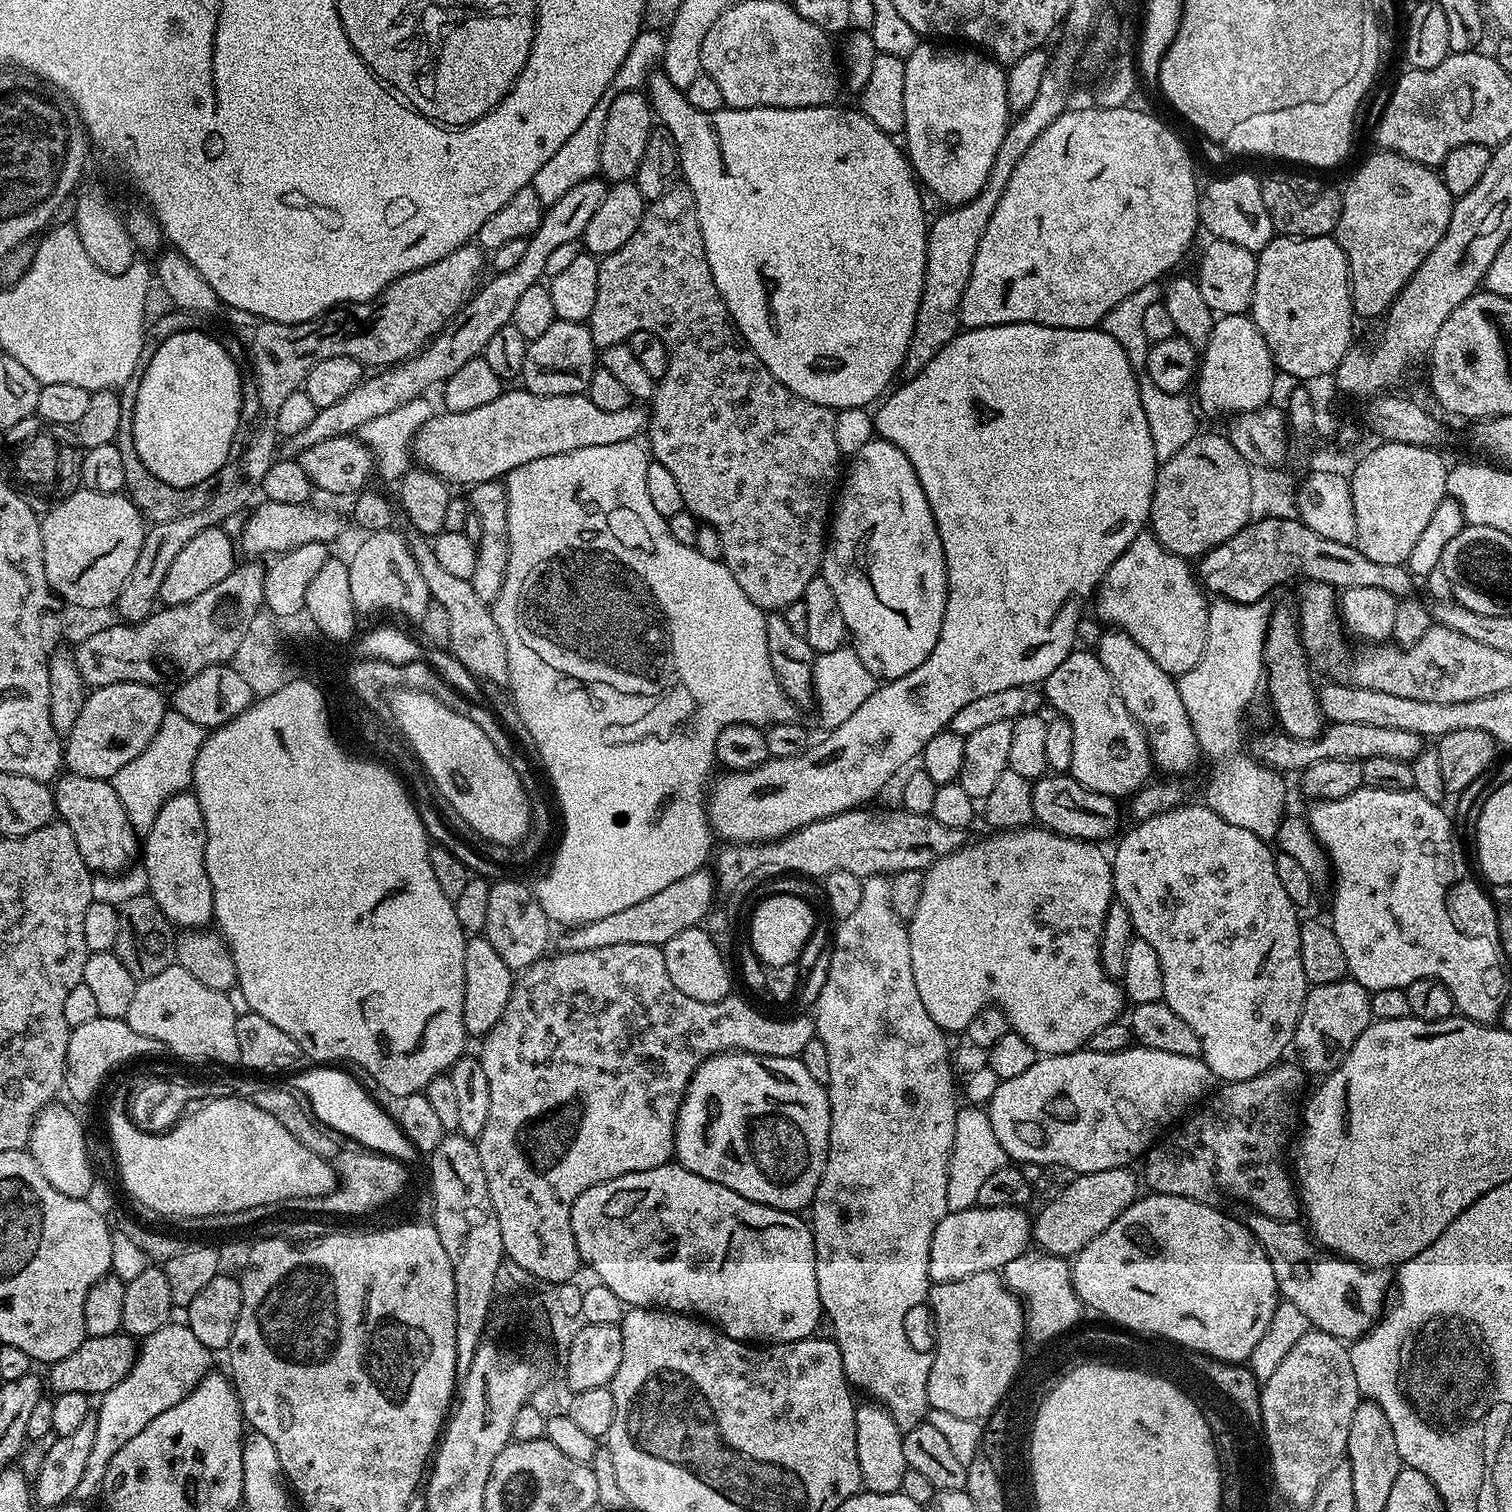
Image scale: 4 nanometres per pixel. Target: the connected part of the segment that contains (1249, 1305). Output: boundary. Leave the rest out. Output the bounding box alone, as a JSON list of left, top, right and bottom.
[1071,1194,1282,1340]

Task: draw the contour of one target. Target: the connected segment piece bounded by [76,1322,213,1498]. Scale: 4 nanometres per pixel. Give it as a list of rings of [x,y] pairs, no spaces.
[[[170,1322],[162,1326],[162,1330],[154,1330],[154,1334],[143,1337],[130,1374],[99,1397],[94,1446],[90,1450],[90,1462],[86,1462],[86,1474],[82,1474],[82,1482],[78,1482],[77,1497],[95,1497],[110,1458],[114,1458],[114,1454],[134,1438],[134,1434],[142,1434],[142,1430],[146,1430],[162,1410],[170,1410],[170,1406],[178,1406],[178,1402],[185,1400],[213,1367],[210,1349],[194,1338],[194,1330],[190,1330],[187,1323],[176,1323]]]

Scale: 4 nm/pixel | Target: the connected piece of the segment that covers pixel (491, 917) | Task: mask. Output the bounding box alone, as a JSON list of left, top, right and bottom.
[482,880,550,970]

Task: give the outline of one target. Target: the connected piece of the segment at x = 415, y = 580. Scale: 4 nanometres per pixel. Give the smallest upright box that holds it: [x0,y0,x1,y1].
[347,531,430,622]

